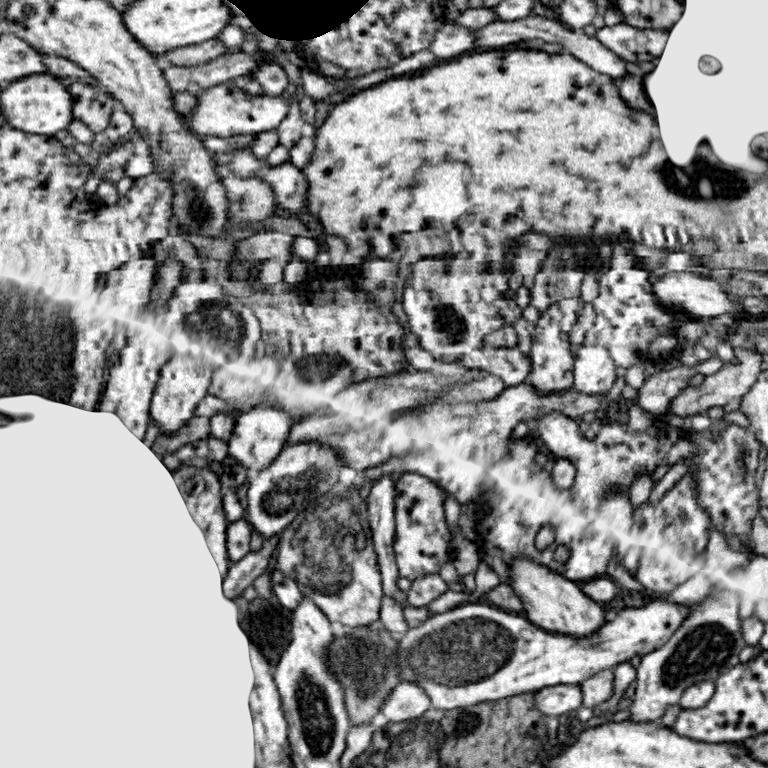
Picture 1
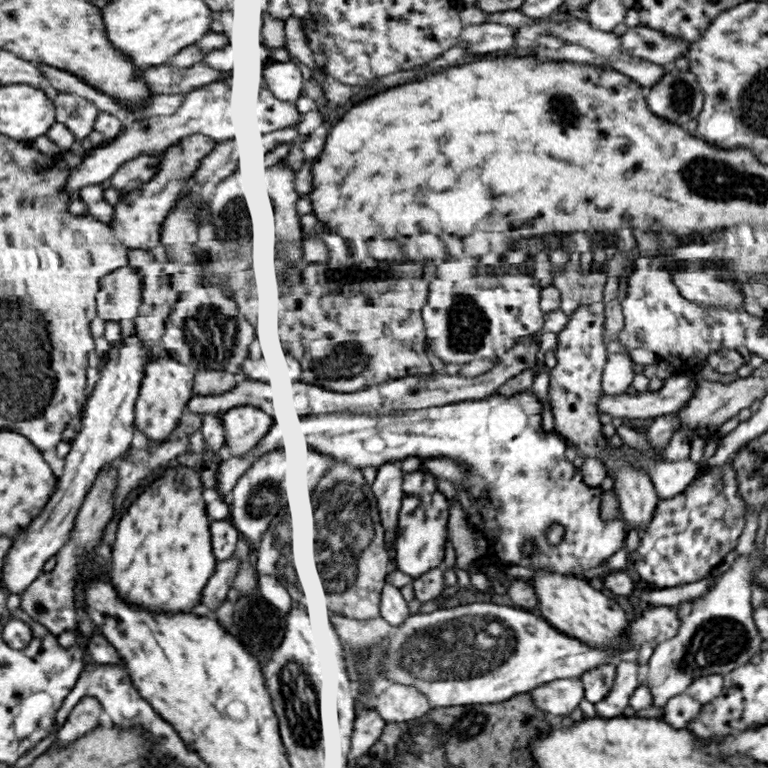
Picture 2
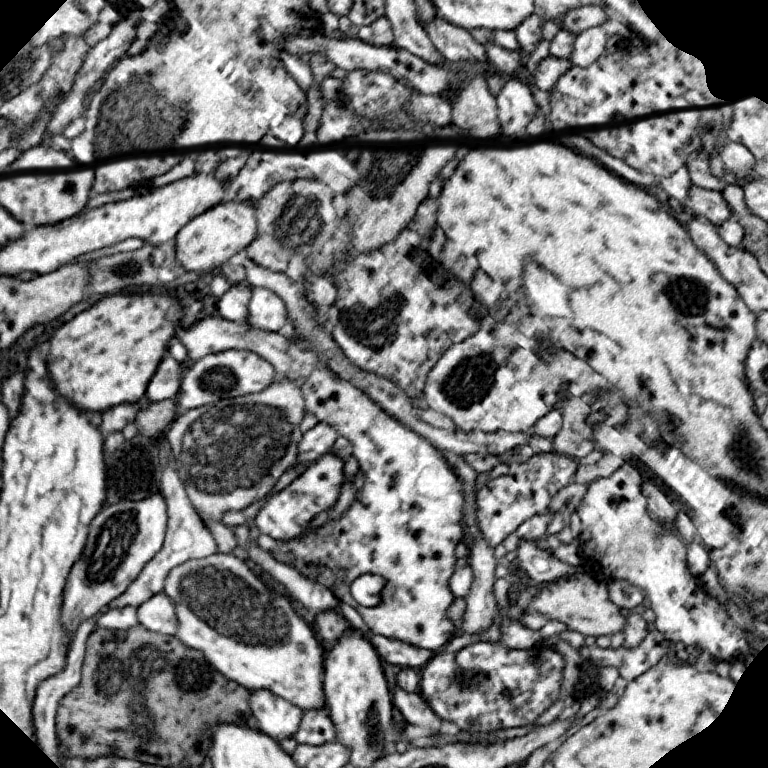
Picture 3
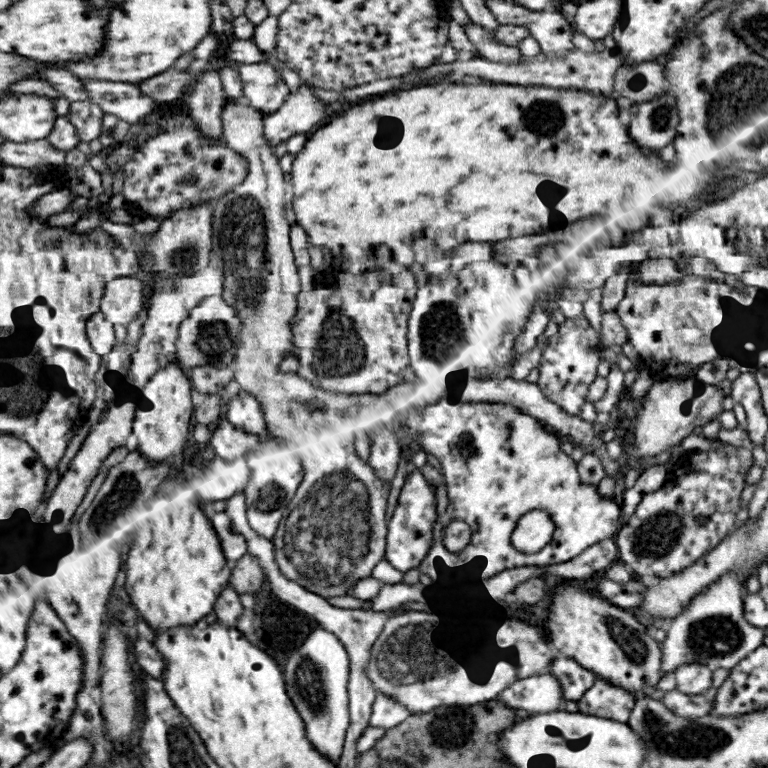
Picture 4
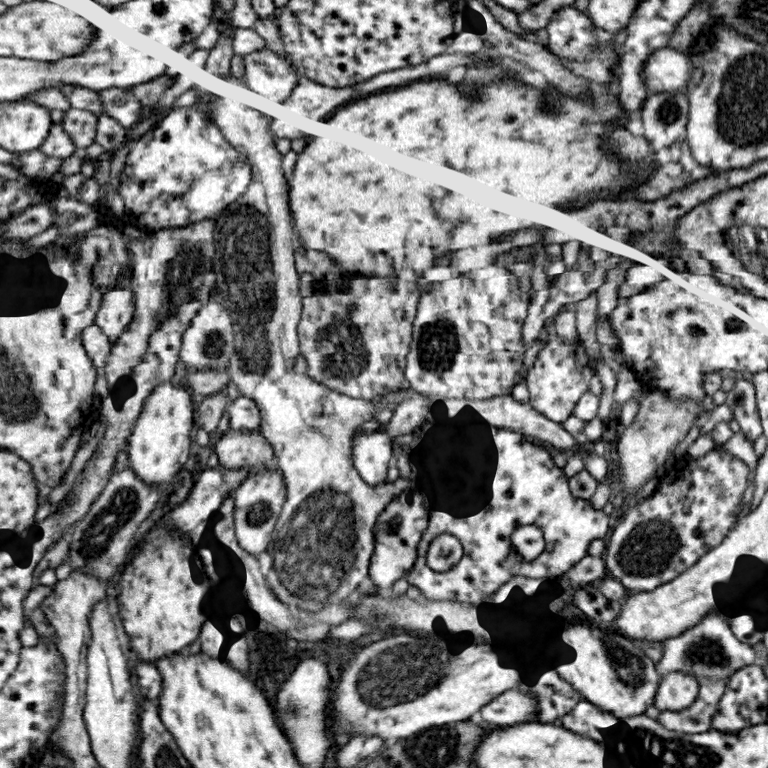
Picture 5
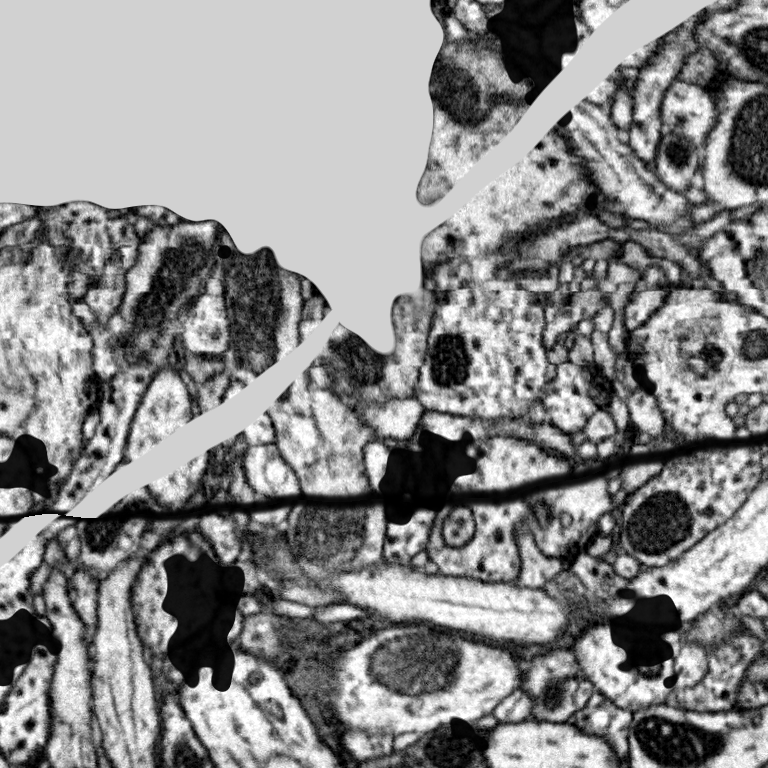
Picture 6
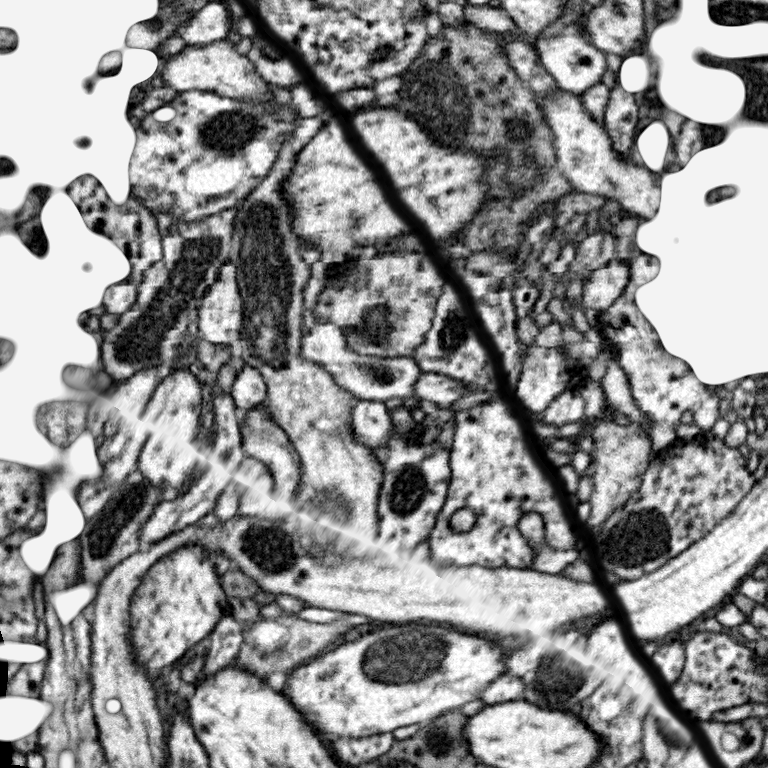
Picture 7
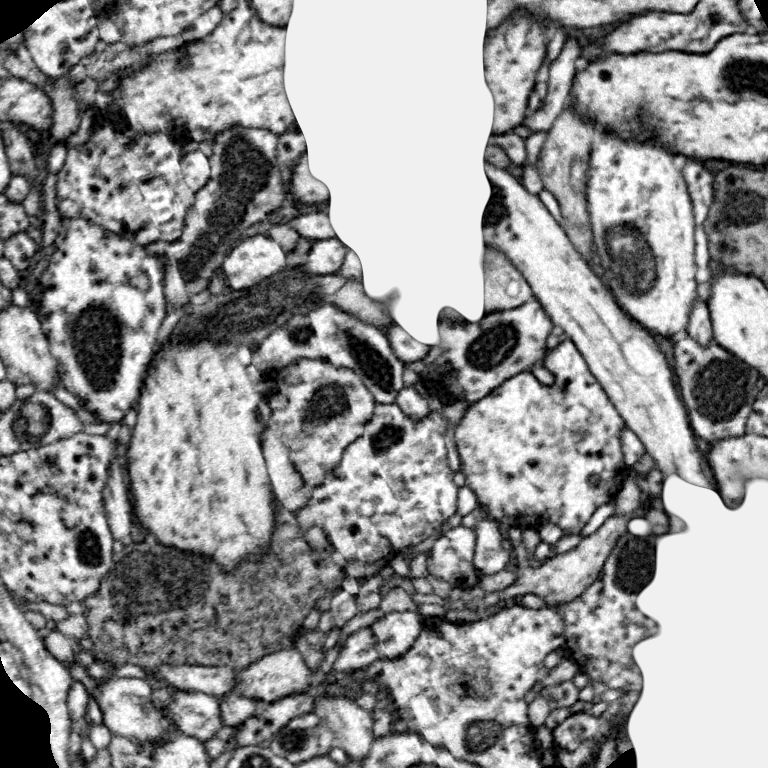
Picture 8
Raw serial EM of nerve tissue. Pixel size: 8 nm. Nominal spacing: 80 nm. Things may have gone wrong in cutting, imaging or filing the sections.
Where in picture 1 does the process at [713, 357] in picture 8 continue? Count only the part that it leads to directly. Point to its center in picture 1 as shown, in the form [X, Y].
[597, 690]

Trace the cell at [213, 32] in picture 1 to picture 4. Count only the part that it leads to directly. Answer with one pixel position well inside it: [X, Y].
[147, 34]

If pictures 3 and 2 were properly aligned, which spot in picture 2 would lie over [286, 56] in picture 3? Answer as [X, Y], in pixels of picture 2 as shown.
[57, 211]

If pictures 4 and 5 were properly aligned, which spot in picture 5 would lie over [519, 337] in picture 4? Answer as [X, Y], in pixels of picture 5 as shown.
[509, 352]

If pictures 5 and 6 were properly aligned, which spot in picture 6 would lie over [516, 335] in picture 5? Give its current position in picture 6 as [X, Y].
[531, 349]

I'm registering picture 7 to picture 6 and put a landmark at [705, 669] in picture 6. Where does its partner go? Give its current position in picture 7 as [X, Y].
[680, 680]

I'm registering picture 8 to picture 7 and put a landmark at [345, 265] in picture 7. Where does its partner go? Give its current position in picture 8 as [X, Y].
[266, 387]

